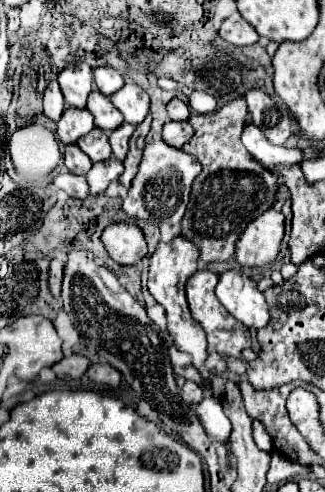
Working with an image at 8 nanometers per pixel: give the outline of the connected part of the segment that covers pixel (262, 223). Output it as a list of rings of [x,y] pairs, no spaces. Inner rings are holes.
[[[267,209],[267,213],[259,215],[247,229],[243,237],[235,243],[235,259],[239,265],[261,267],[273,261],[279,253],[279,245],[283,239],[283,213],[275,209]]]

